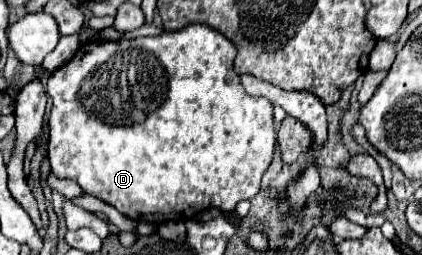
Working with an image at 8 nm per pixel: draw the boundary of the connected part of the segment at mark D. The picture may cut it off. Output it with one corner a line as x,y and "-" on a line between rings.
190,24
176,32
162,32
160,36
142,36
134,40
94,40
78,48
74,58
58,68
50,80
48,80
48,94
52,98
52,110
48,118
48,132
50,132
50,144
48,144
48,160
52,166
52,174
56,178
68,178
80,184
80,188
86,194
92,194
106,204
114,206
120,214
136,220
136,222
148,222
148,224
160,224
168,220
190,220
194,214
206,210
206,208
218,208
218,210
234,210
238,202
250,200
260,190
260,180
264,172
268,170
272,156
274,156
274,144
276,144
276,130
272,120
272,104
266,98
256,98
246,94
242,88
240,76
232,70
232,62
236,56
234,44
220,32
214,32
206,24

